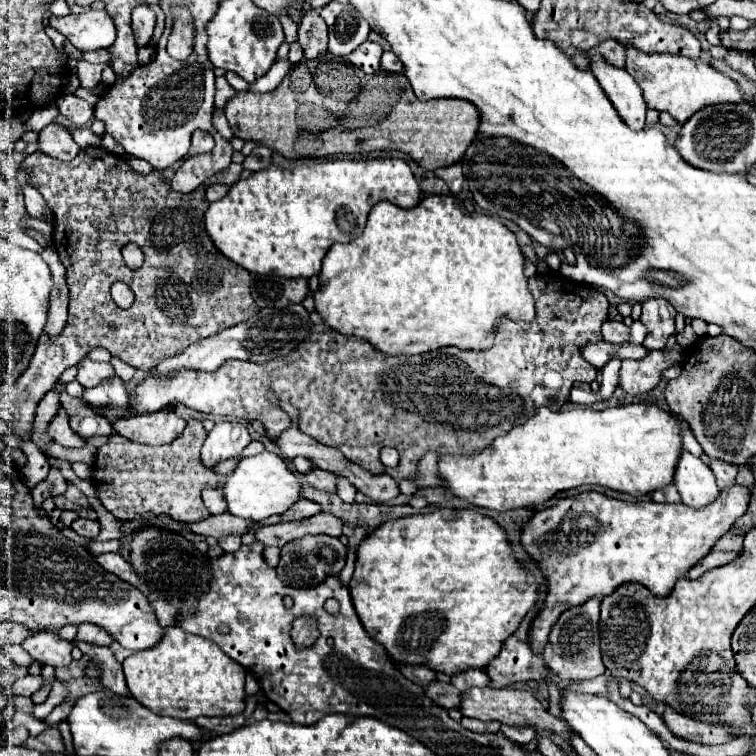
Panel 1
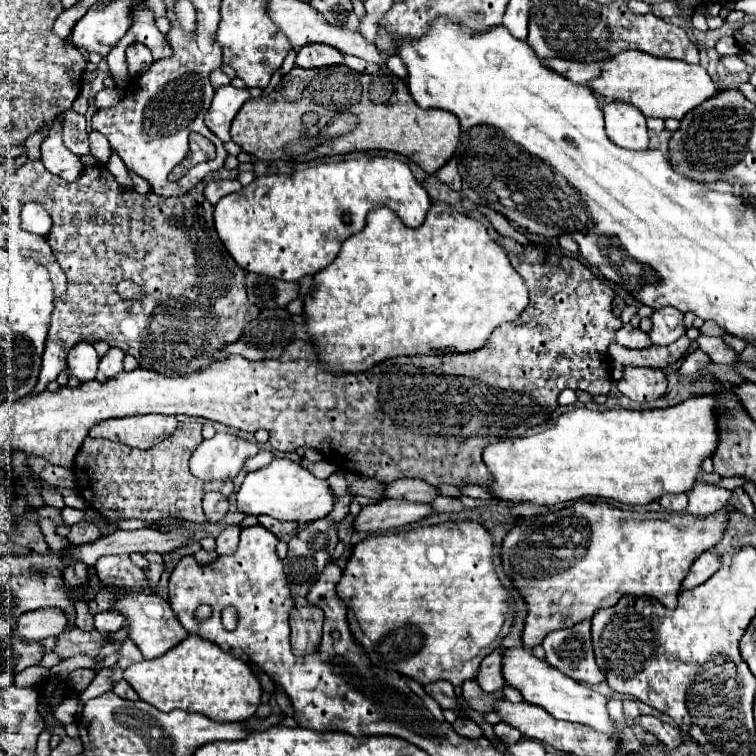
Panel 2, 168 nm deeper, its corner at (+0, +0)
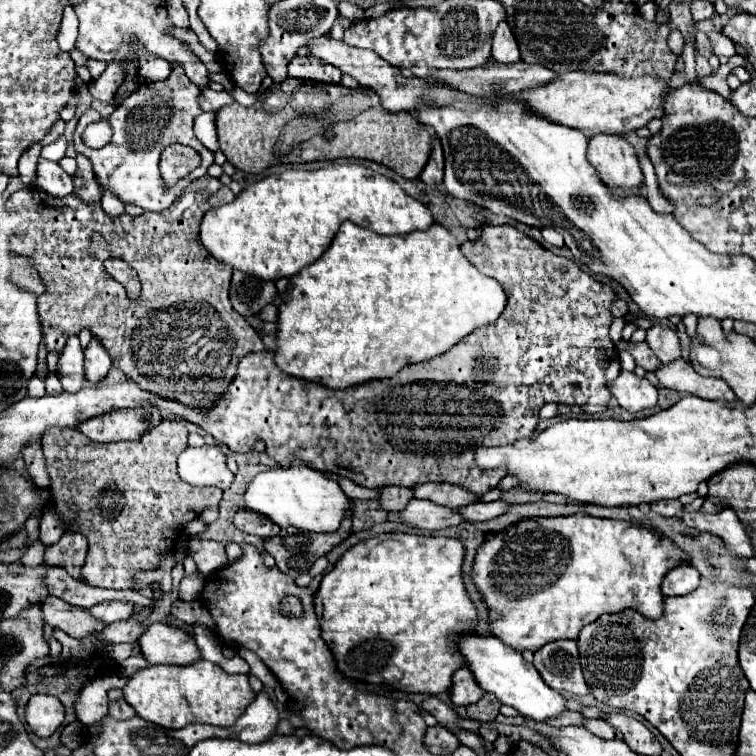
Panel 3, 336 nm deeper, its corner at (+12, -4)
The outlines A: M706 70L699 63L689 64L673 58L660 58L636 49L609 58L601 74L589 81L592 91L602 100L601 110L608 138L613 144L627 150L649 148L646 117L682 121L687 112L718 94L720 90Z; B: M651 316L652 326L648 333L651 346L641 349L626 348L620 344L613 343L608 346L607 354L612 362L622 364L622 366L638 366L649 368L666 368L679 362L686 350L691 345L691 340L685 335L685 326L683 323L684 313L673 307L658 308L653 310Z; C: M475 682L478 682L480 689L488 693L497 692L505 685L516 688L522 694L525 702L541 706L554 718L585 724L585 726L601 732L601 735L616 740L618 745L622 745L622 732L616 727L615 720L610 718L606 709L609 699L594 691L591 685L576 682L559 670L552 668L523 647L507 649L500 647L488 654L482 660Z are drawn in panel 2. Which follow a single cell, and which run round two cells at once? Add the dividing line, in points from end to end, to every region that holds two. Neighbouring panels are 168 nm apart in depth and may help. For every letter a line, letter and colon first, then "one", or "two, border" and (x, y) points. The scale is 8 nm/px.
A: two, border (602, 101), (613, 98), (630, 102), (645, 117)
B: two, border (684, 335), (681, 335), (667, 345), (651, 345)
C: two, border (507, 649), (502, 660), (502, 675), (506, 684)

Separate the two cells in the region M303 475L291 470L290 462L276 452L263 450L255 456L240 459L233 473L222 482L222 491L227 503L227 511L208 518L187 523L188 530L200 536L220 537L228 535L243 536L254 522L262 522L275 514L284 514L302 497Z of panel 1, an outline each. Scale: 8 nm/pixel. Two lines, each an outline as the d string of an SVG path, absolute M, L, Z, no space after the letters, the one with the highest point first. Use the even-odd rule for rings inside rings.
M263 450L255 456L240 459L233 473L222 482L227 512L254 522L262 522L275 514L284 514L302 497L303 475L291 470L290 462L276 452Z
M225 511L218 515L211 515L208 518L187 523L188 530L193 534L200 536L220 537L228 535L243 536L253 525L251 520L239 518L230 512Z

